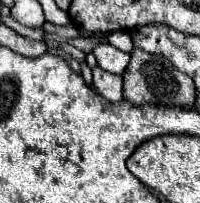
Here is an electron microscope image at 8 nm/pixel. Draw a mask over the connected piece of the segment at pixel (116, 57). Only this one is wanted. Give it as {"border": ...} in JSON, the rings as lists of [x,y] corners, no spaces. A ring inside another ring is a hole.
{"border":[[[99,43],[95,49],[93,49],[93,55],[97,57],[97,65],[103,69],[103,71],[109,71],[109,73],[117,73],[121,75],[129,63],[129,53],[113,47],[111,43]]]}

